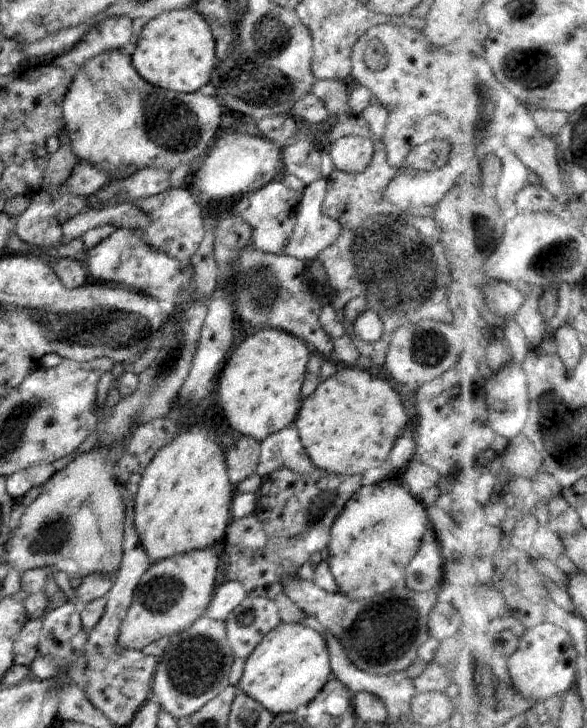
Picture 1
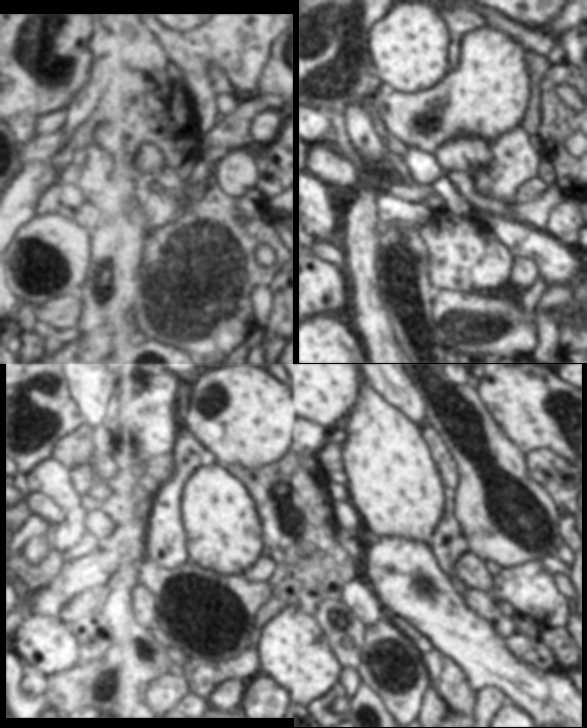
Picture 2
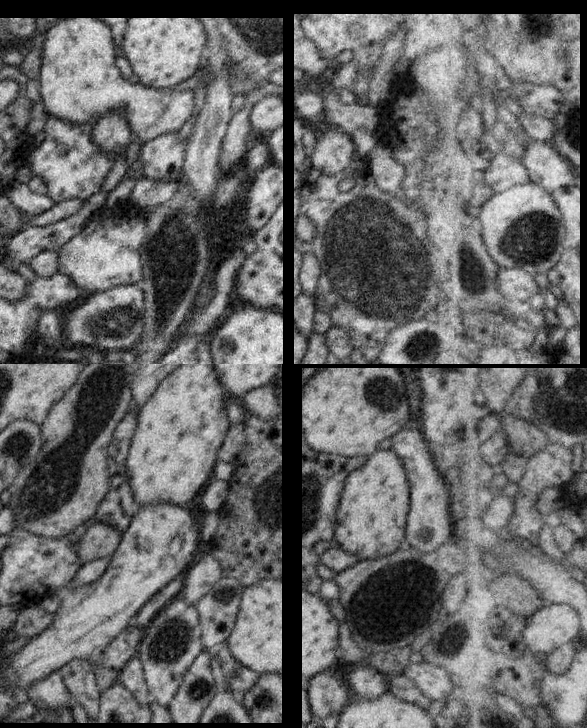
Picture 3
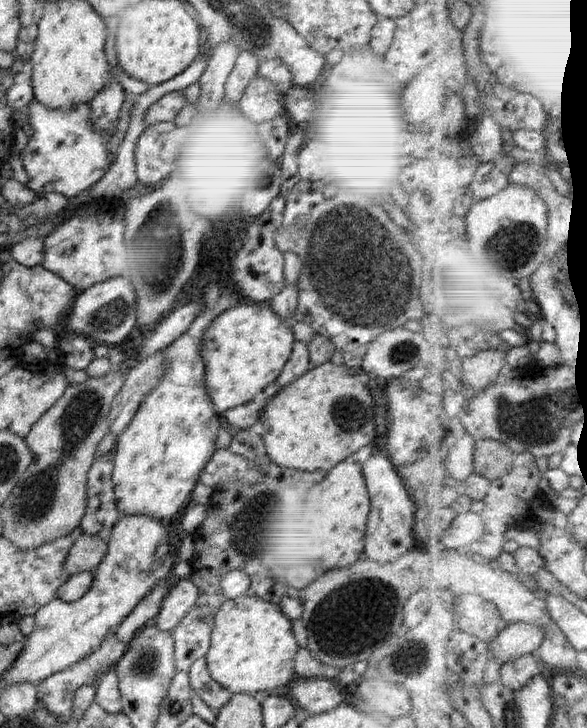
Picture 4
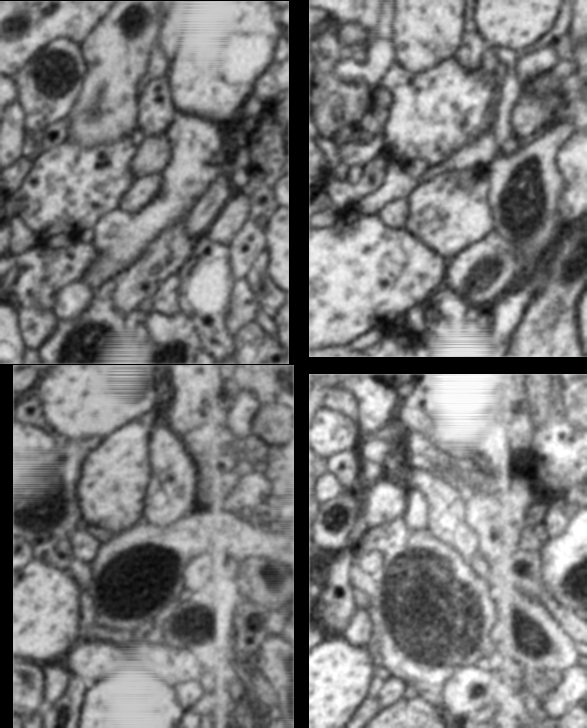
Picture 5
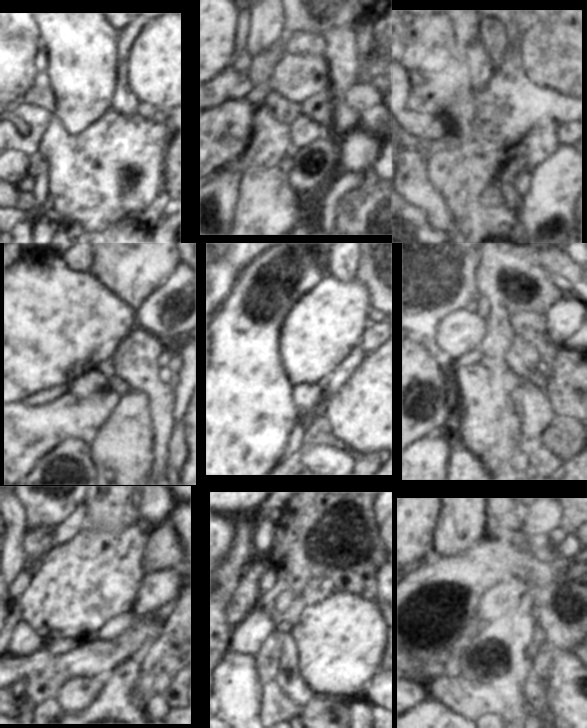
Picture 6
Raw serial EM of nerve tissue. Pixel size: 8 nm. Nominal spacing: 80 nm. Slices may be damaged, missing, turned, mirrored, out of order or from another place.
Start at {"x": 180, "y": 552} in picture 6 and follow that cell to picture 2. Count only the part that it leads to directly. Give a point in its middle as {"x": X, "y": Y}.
{"x": 471, "y": 571}

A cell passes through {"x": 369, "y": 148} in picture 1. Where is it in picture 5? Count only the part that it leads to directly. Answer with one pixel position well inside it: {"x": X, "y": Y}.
{"x": 387, "y": 502}

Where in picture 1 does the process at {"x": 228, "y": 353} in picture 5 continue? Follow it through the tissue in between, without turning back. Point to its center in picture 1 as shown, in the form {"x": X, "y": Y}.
{"x": 196, "y": 667}

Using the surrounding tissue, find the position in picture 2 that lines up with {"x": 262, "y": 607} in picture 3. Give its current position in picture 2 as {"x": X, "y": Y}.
{"x": 305, "y": 633}

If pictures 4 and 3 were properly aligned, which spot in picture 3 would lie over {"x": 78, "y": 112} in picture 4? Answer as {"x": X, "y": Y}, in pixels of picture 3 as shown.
{"x": 89, "y": 116}

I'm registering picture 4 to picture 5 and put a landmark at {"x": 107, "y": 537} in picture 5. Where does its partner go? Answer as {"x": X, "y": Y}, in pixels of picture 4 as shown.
{"x": 325, "y": 570}

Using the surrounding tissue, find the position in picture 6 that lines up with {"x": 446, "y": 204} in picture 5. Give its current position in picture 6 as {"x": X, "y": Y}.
{"x": 130, "y": 250}

